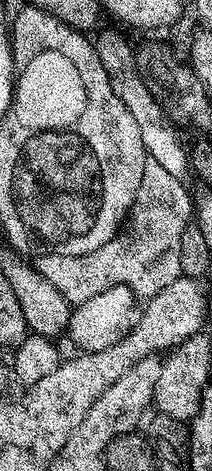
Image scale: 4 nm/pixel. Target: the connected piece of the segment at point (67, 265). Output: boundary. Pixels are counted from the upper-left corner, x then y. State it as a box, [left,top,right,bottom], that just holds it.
[36,159,192,303]

